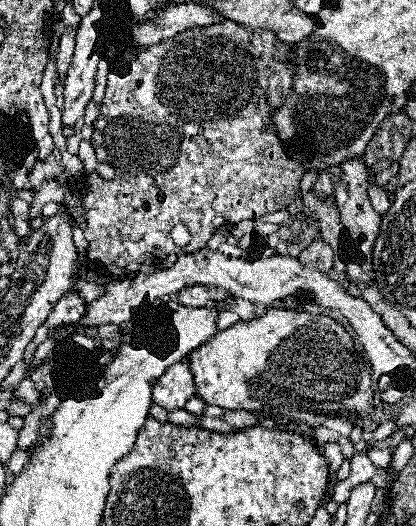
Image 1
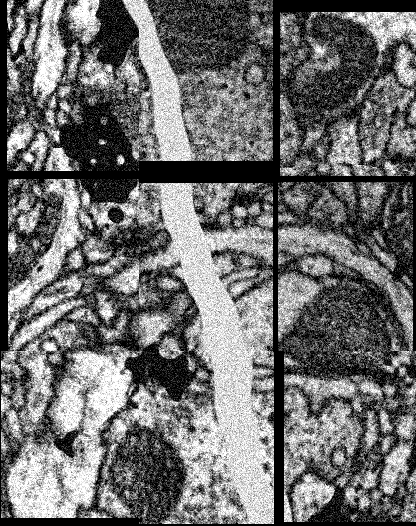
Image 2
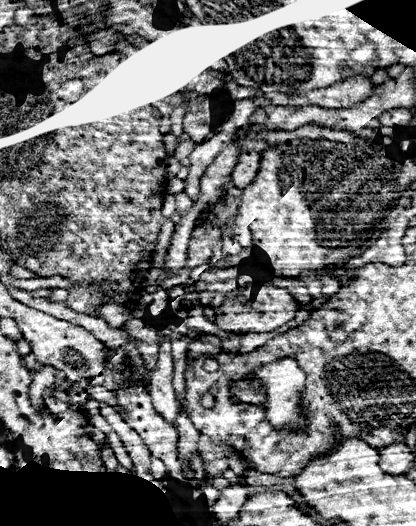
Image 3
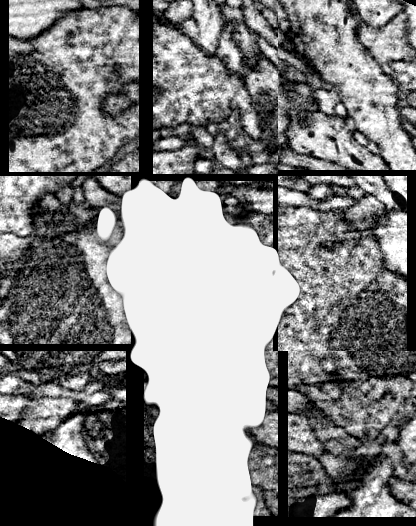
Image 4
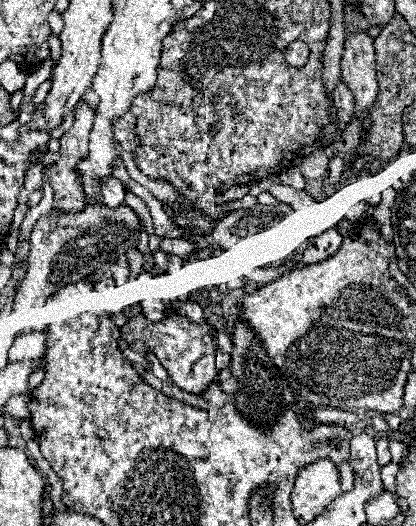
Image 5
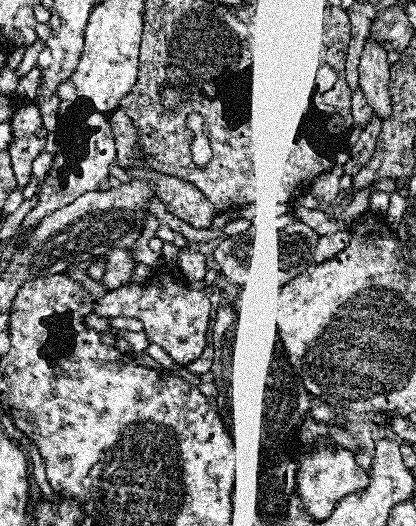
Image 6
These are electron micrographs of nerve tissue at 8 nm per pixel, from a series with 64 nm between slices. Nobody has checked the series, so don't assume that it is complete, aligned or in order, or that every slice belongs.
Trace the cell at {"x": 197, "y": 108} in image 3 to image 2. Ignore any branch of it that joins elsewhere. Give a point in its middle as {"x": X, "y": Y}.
{"x": 330, "y": 208}

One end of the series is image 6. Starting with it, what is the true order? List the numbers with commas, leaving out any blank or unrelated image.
6, 5, 4, 3, 2, 1

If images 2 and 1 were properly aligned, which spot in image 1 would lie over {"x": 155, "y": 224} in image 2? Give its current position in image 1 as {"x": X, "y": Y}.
{"x": 170, "y": 246}

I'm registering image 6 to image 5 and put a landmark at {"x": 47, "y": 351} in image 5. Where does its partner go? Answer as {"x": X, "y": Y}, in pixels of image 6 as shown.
{"x": 11, "y": 326}

